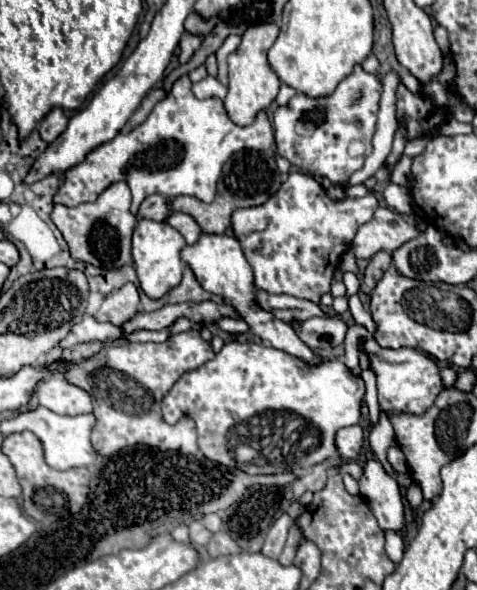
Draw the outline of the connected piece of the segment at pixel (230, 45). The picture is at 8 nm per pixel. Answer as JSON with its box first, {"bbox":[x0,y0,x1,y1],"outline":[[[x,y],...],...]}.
{"bbox":[216,35,240,73],"outline":[[[228,35],[222,47],[216,51],[218,57],[218,73],[226,73],[226,57],[240,45],[240,35]]]}

